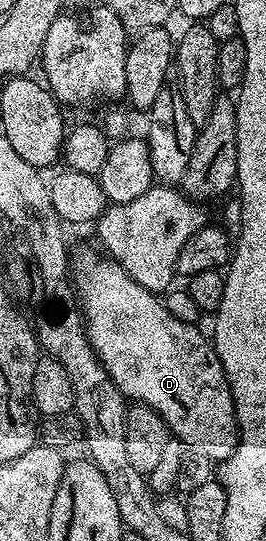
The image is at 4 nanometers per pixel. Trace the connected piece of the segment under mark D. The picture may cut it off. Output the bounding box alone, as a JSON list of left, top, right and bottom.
[68,249,240,463]

